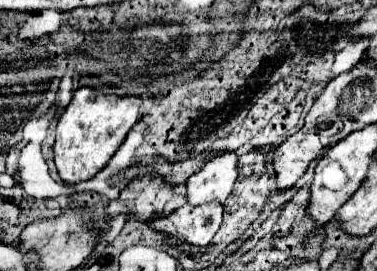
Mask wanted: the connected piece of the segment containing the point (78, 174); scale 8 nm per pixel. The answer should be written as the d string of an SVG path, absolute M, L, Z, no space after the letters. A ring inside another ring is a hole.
M78 89L56 127L54 163L60 179L68 185L76 185L102 171L140 119L140 105L140 97L114 97L102 95L98 89Z

